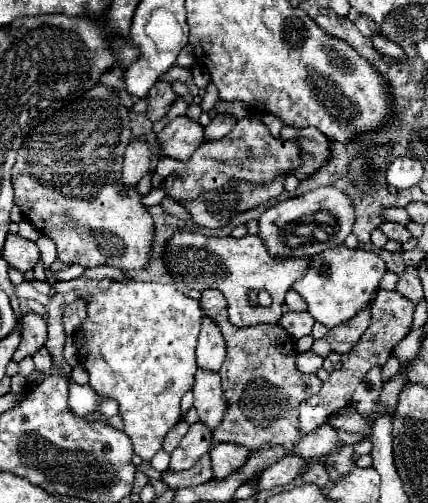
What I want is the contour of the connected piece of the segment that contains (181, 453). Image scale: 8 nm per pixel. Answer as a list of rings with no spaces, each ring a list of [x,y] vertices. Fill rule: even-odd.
[[[202,420],[190,424],[186,436],[178,444],[178,448],[172,452],[170,470],[180,472],[186,468],[192,468],[210,450],[210,446],[212,446],[212,434],[206,428],[206,424]]]

